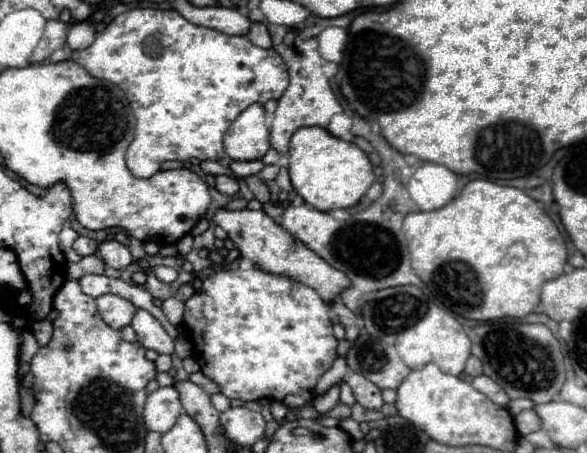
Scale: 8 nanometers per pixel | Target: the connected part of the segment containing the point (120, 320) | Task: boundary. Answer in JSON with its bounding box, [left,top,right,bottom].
[97,295,137,329]

